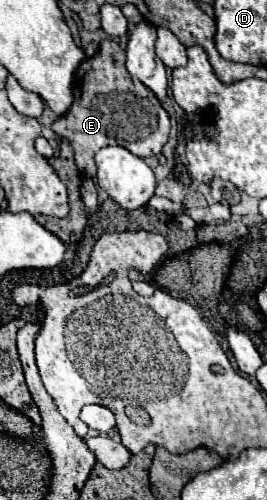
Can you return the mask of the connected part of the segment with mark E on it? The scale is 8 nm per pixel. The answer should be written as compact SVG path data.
M112 40L100 42L100 50L86 58L74 78L74 102L64 116L52 122L52 130L58 138L70 140L74 148L74 160L84 176L96 174L94 156L100 148L108 144L118 144L128 148L140 158L158 156L162 146L168 142L170 118L162 108L160 100L146 88L140 80L134 82L124 66L126 52Z

